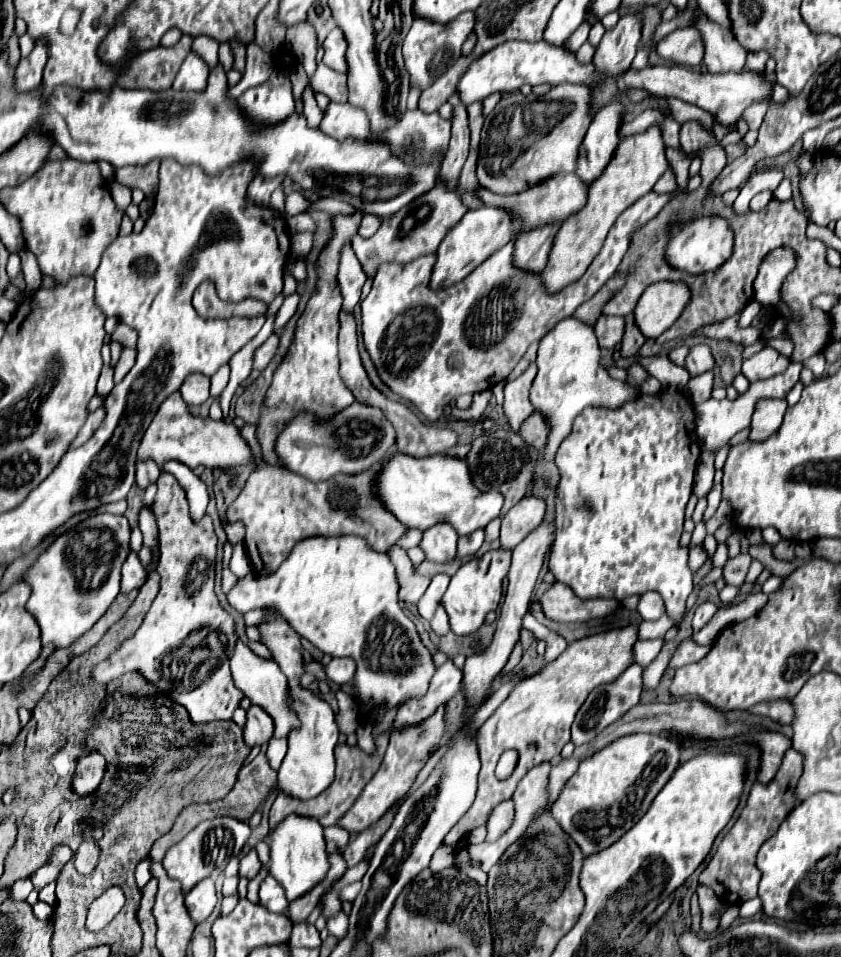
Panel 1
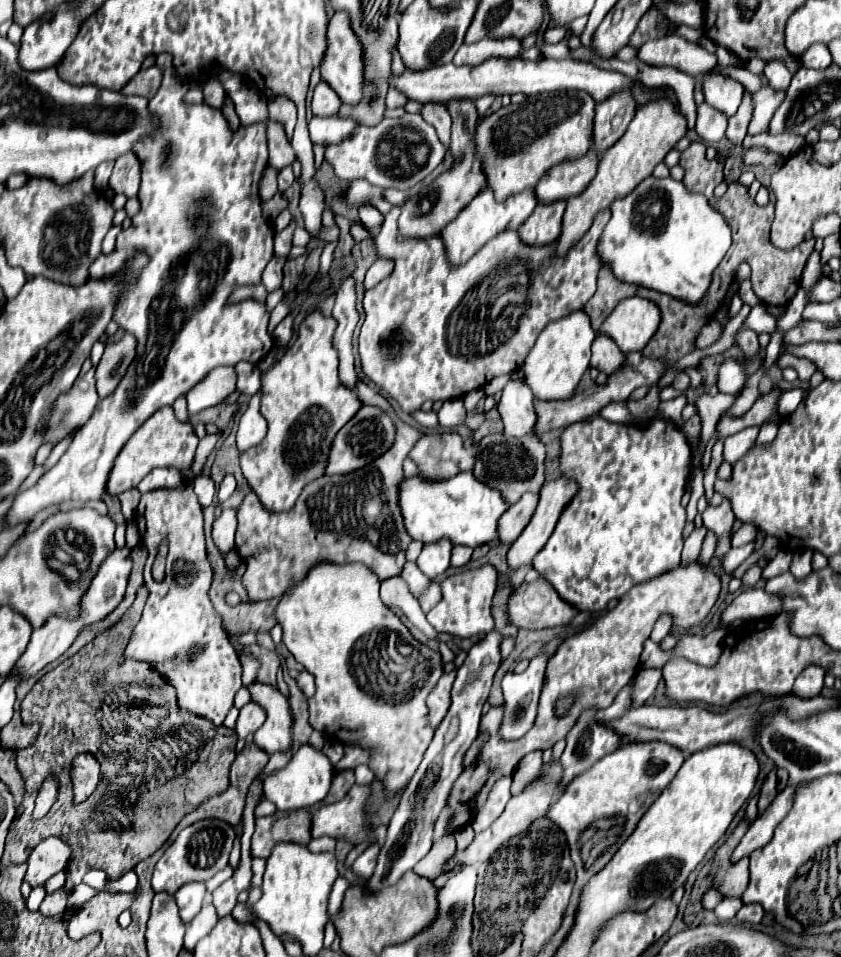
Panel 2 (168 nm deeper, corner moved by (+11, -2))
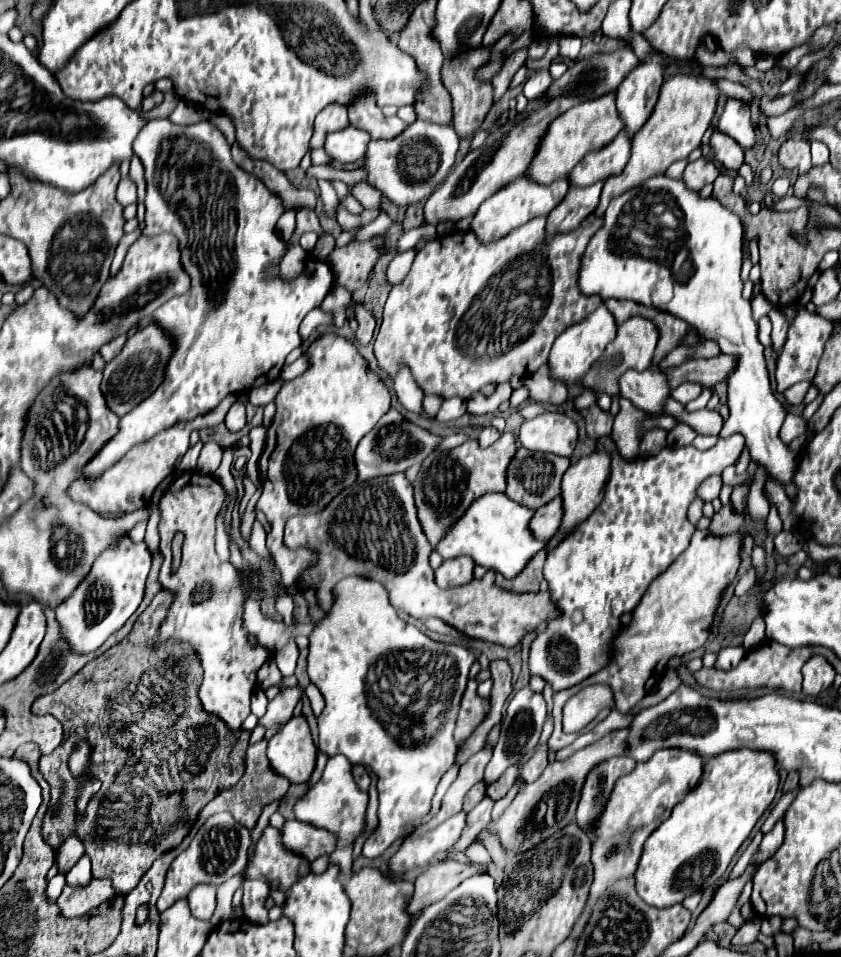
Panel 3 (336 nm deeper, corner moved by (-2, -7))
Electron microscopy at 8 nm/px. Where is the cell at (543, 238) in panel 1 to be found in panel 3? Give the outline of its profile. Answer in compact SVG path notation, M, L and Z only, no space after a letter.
M595 183L591 187L571 187L565 199L549 213L547 217L547 235L563 235L579 227L579 223L597 207L599 193L603 183Z

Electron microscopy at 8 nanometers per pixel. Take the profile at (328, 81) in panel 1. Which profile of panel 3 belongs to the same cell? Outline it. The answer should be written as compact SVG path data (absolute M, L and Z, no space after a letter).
M331 103L327 105L315 119L315 133L313 133L313 139L311 139L311 149L317 149L317 147L323 147L325 143L325 137L333 131L339 131L339 129L345 129L349 125L349 119L347 119L347 107L345 105L339 105L339 103Z

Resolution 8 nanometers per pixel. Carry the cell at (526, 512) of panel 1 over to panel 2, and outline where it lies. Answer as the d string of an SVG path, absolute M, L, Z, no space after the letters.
M524 494L516 504L512 504L510 510L506 510L506 514L502 514L498 522L500 542L512 544L530 522L536 506L538 506L538 494Z

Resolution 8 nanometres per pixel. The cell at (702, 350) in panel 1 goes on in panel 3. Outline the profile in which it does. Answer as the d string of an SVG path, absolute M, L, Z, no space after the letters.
M683 383L683 385L679 385L675 391L671 391L671 397L673 397L675 401L679 401L681 405L685 405L687 401L699 397L701 389L703 389L703 387L701 387L699 383Z

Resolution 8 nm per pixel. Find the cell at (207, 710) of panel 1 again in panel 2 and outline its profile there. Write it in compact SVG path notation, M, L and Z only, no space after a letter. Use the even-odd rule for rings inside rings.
M186 482L178 488L160 488L144 494L136 508L136 524L148 548L144 582L150 596L124 656L154 664L162 676L174 684L182 710L190 710L220 726L234 706L234 694L242 688L242 666L236 648L228 642L228 634L222 628L222 618L208 598L212 568L206 558L202 506L192 484ZM160 538L168 538L170 552L166 560L166 578L154 582L150 568Z

